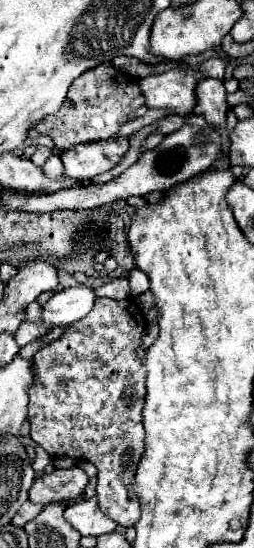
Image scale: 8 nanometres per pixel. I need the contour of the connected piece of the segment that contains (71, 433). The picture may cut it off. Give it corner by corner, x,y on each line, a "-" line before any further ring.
99,297
95,301
93,311
85,319
71,323
57,341
45,345
41,351
35,353
33,363
37,381
29,389
31,439
39,443
51,457
73,457
97,465
99,507
105,515
109,515
123,527
135,527
141,515
137,499
129,495
129,487
133,485
133,475
137,473
137,459
141,459
141,451
145,449
143,447
145,431
141,427
141,411
147,395
145,365
137,355
145,327
147,327
145,317
137,309
133,299
115,301

